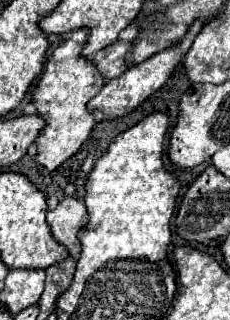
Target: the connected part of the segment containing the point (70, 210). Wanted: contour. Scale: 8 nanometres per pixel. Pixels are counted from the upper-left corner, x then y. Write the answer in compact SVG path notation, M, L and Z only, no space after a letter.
M68 197L60 201L58 207L48 213L46 219L54 239L66 245L72 257L78 257L82 253L82 243L78 241L78 233L86 225L86 219L88 219L84 203L76 197Z

